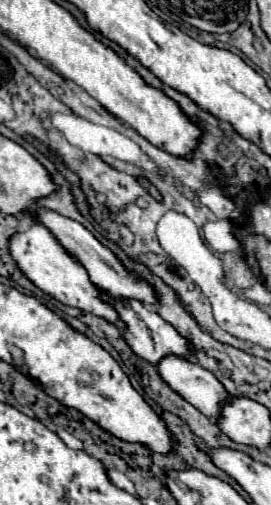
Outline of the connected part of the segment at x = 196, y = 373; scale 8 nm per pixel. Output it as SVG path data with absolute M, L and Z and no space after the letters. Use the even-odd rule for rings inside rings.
M168 356L158 364L158 372L170 388L174 388L212 422L220 418L220 402L224 402L224 398L232 398L232 394L220 386L220 380L196 362Z

